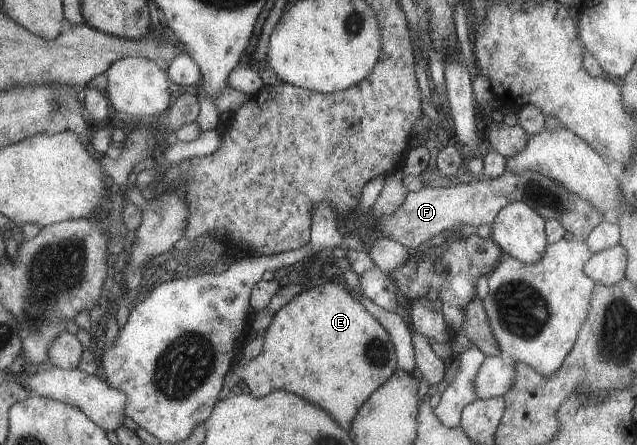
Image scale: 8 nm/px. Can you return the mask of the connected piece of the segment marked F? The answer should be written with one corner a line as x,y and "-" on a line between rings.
505,169
505,171
496,178
488,178
482,174
469,183
454,185
454,187
448,187
443,184
439,188
431,189
430,187
422,187
419,191
416,191
416,193
408,192
404,202
393,215
381,218
380,220
374,220
375,225
370,229
380,229
383,236
393,238
397,243
414,251
414,248
420,245
420,243
444,231
448,233
464,225
473,226
474,228
480,225
490,226
499,210
506,203
512,201
522,201
524,204
527,204
528,207
538,212
544,221
558,221
566,232
570,232
573,238
580,242
585,241
588,235
603,222
603,215
598,208
590,204
587,200
581,199
572,191
569,191
563,184
557,183
555,180
550,180
548,177
542,176
539,172
524,171
523,173
516,174

